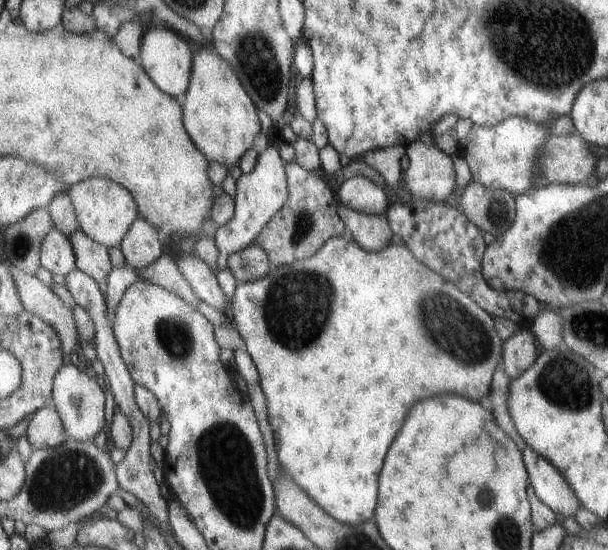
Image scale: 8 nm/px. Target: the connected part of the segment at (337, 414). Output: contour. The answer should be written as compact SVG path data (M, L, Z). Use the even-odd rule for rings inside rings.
M345 237L331 238L325 247L313 255L313 257L286 266L274 267L273 273L259 281L238 282L235 296L233 297L234 319L238 330L246 341L248 351L253 356L261 374L261 381L265 395L269 399L269 413L271 413L271 425L277 435L279 457L283 473L291 477L317 505L323 507L329 515L338 519L341 523L359 527L367 521L375 520L377 505L379 505L379 485L381 471L387 459L387 453L397 439L399 431L403 429L409 409L427 397L433 397L437 393L459 393L469 395L473 401L485 401L493 387L493 377L501 368L499 363L504 359L504 340L501 339L495 316L485 311L469 294L461 291L457 284L447 281L437 271L427 267L413 255L413 251L405 244L387 243L381 251L369 251L355 239L347 241Z

